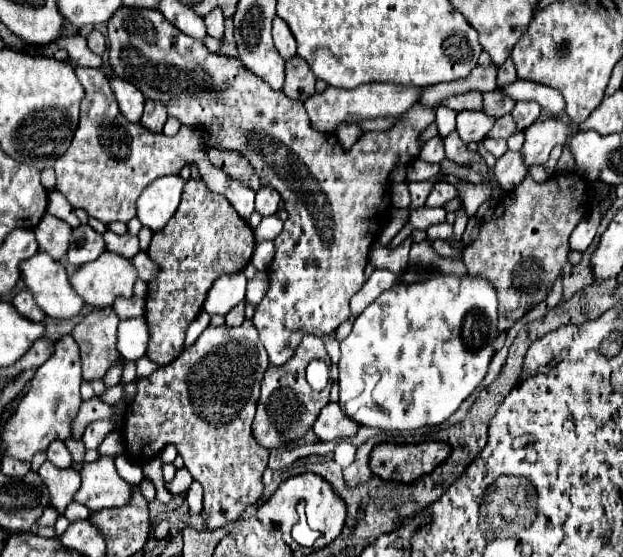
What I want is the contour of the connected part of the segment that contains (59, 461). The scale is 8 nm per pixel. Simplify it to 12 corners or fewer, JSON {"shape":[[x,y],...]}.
{"shape":[[52,441],[46,455],[60,469],[72,465],[62,441]]}

